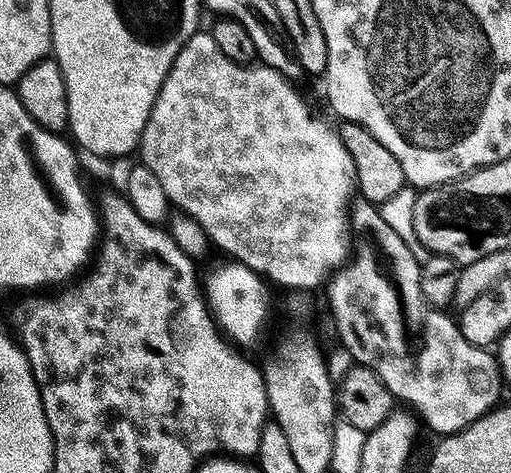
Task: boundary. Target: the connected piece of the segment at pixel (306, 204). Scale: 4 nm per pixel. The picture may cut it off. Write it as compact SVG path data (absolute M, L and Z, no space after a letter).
M197 32L178 55L172 74L164 82L164 90L156 100L152 117L148 120L143 139L140 140L138 157L147 169L158 175L169 202L174 203L175 208L177 205L183 216L197 221L203 227L211 244L215 248L217 245L228 256L225 258L231 259L237 265L243 265L244 257L264 257L264 271L261 277L265 281L273 286L282 285L286 289L292 289L291 291L308 291L306 289L316 289L319 285L327 286L333 276L349 264L353 256L354 232L350 210L358 193L358 176L353 150L344 146L343 139L332 130L330 122L323 121L318 114L312 113L307 99L291 83L285 74L264 64L231 61L217 45L212 44L211 32Z

